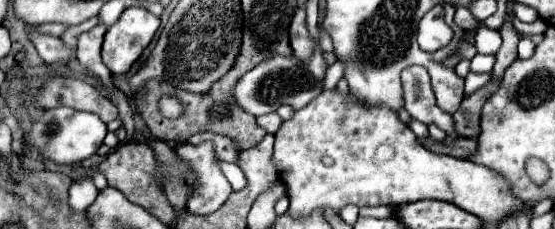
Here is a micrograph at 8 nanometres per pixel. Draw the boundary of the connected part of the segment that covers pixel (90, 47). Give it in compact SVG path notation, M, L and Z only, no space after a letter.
M97 25L91 31L81 33L79 35L79 45L77 45L77 59L81 61L81 65L85 69L89 69L93 75L101 77L103 83L113 89L115 87L113 81L107 79L107 77L111 77L111 71L101 61L101 43L103 43L105 31L107 31L107 27Z

